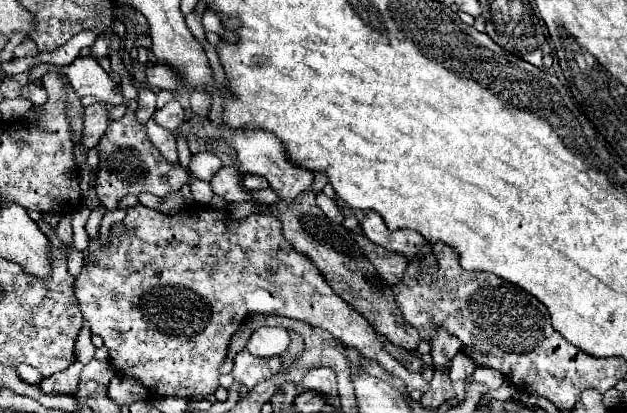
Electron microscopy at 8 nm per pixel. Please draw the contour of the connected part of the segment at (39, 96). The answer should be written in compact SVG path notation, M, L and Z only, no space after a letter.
M28 82L26 86L22 86L20 90L20 96L30 100L34 106L40 106L46 102L48 94L46 94L46 88L40 84L40 82Z

